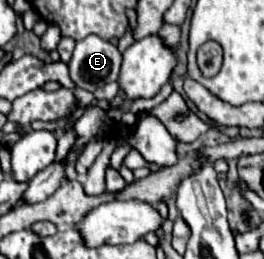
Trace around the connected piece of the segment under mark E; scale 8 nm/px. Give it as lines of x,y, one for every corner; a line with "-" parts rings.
89,35
77,41
73,57
69,61
71,79
77,83
77,87
87,91
95,91
105,83
117,81
119,67
119,49
97,35

